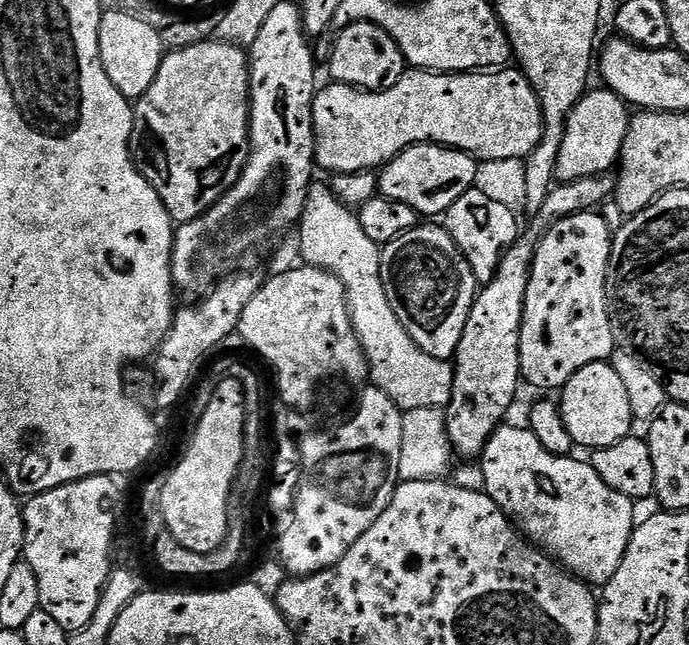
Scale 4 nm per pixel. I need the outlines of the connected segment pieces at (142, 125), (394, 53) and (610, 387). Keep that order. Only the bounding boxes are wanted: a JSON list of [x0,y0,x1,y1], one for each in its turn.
[[134,38,250,225],[328,20,406,92],[558,363,633,449]]

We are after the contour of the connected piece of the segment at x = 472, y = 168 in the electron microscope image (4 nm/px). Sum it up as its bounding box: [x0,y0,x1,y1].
[378,144,477,218]

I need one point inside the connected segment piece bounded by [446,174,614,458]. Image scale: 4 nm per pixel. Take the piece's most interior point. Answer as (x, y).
(486, 372)

